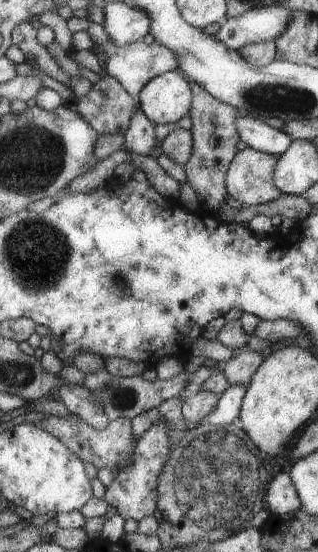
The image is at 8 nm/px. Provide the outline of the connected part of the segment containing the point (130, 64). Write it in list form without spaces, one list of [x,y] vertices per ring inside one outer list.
[[[78,17],[70,18],[67,22],[73,32],[86,31],[90,35],[93,41],[91,49],[93,48],[94,52],[98,52],[99,61],[105,65],[104,69],[108,72],[108,75],[116,77],[125,89],[128,90],[128,93],[131,93],[135,97],[138,97],[144,86],[153,77],[164,73],[166,70],[176,70],[174,54],[158,42],[148,45],[148,43],[143,43],[140,40],[139,42],[120,47],[110,39],[103,25],[94,23],[88,18]]]

